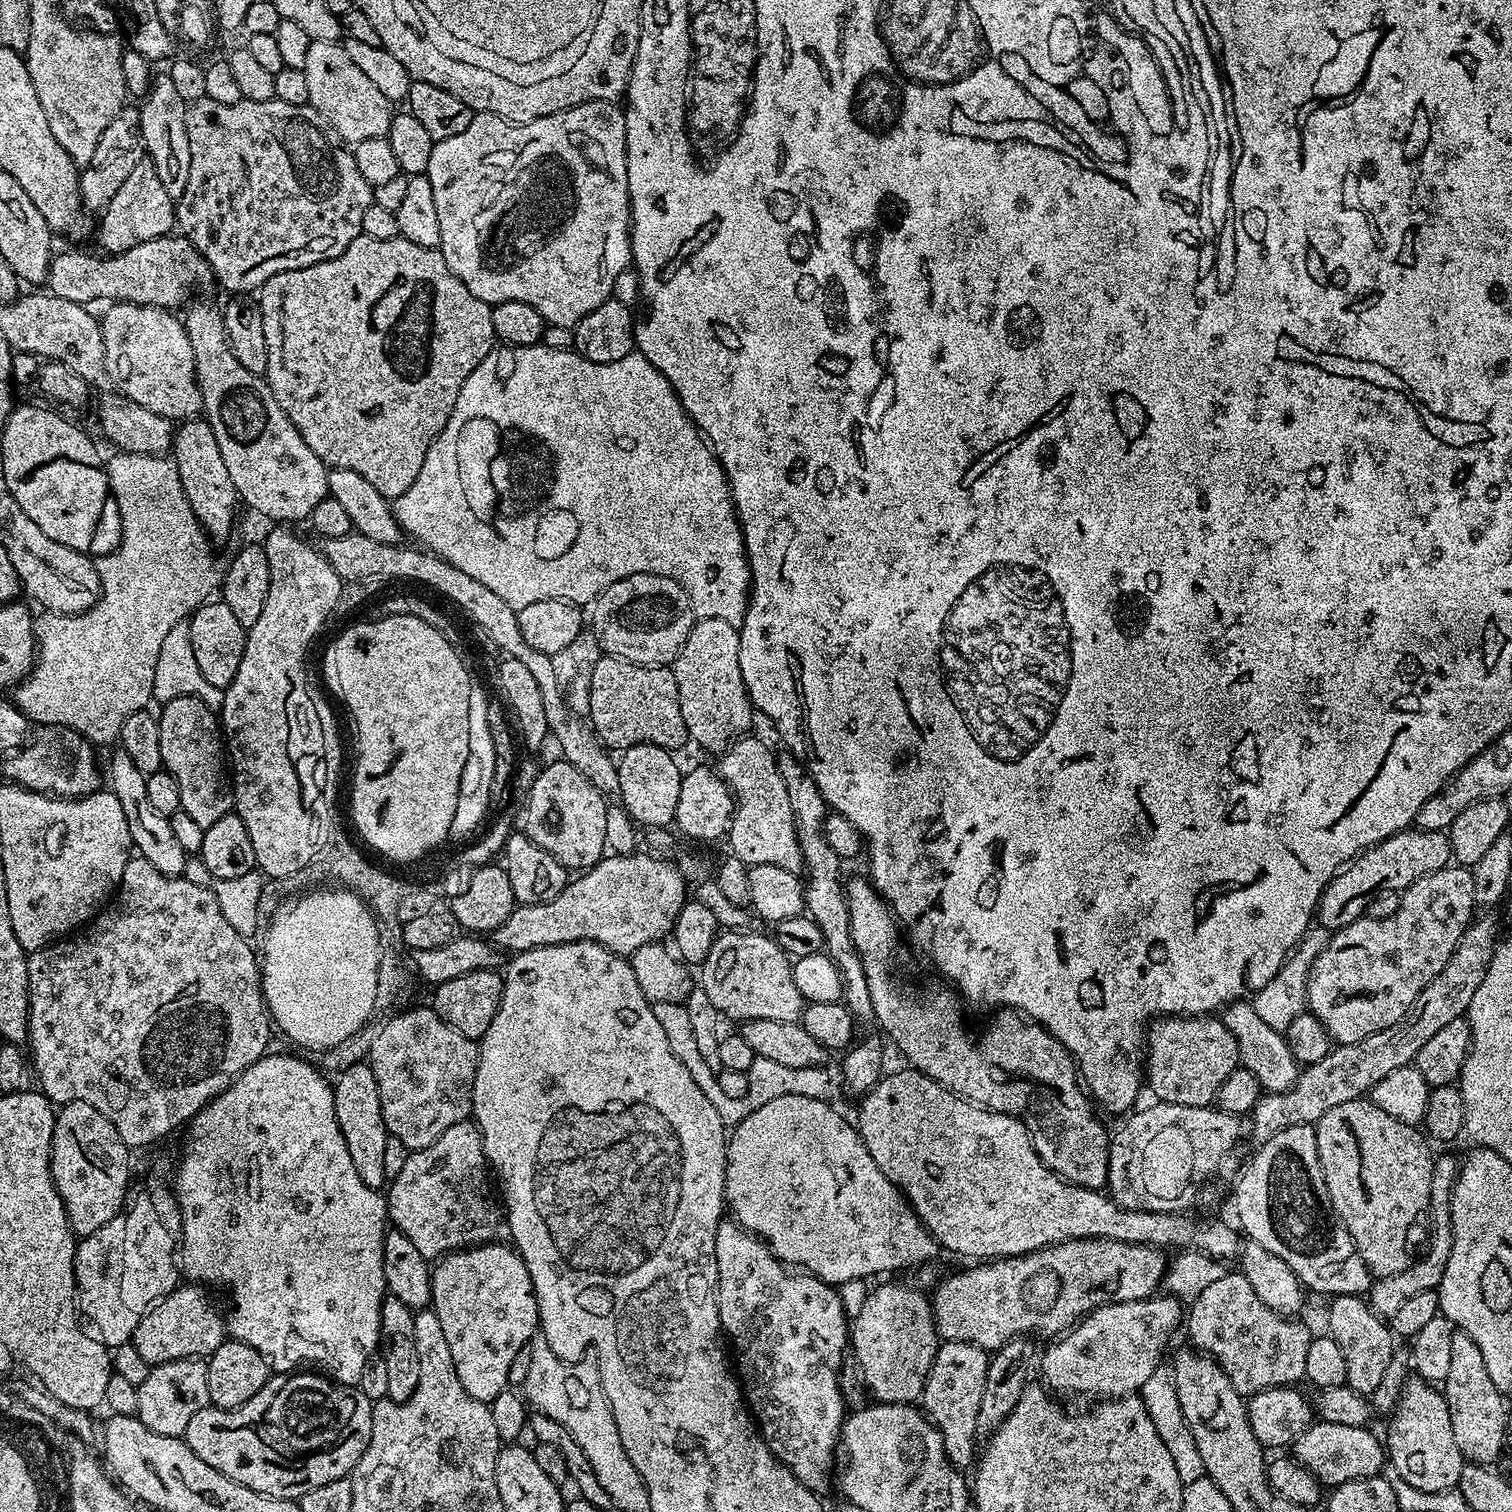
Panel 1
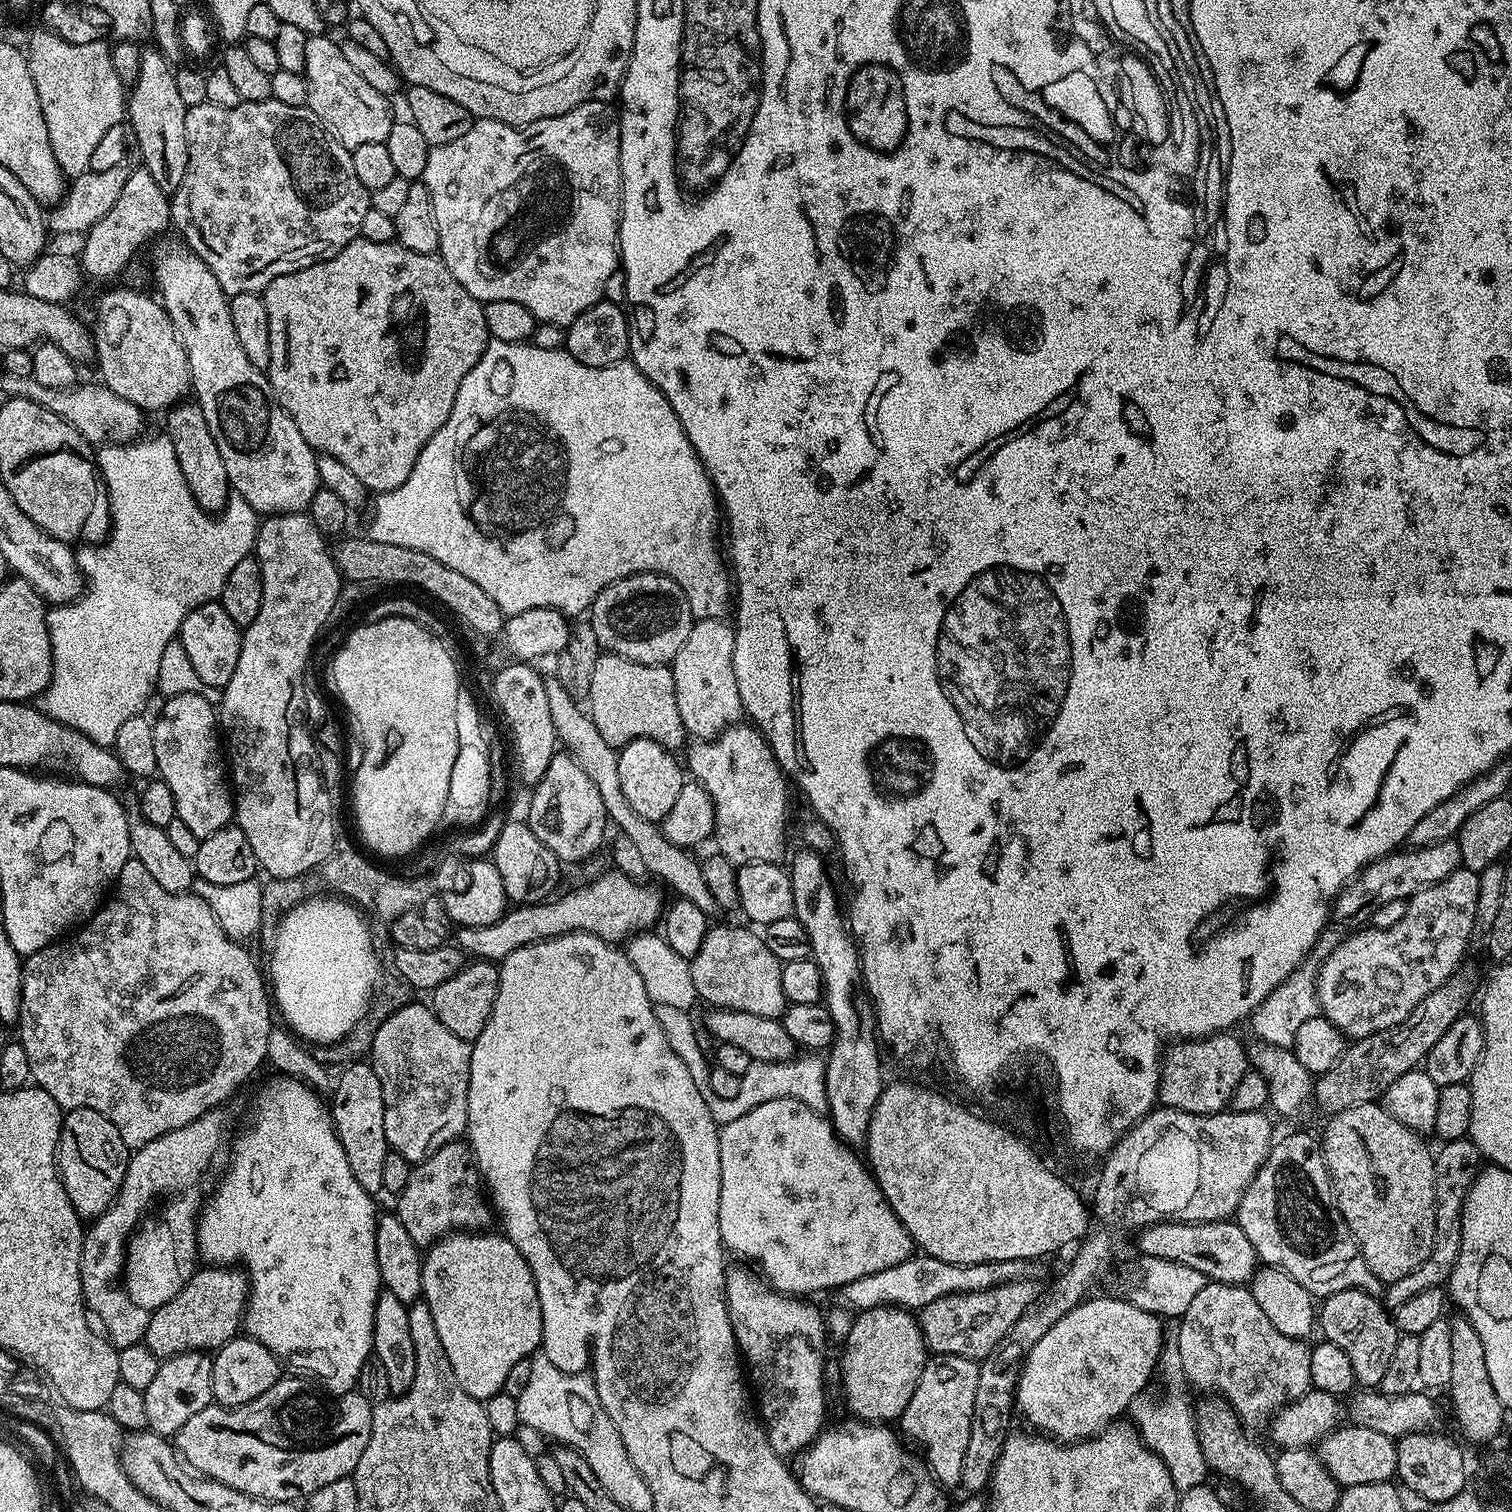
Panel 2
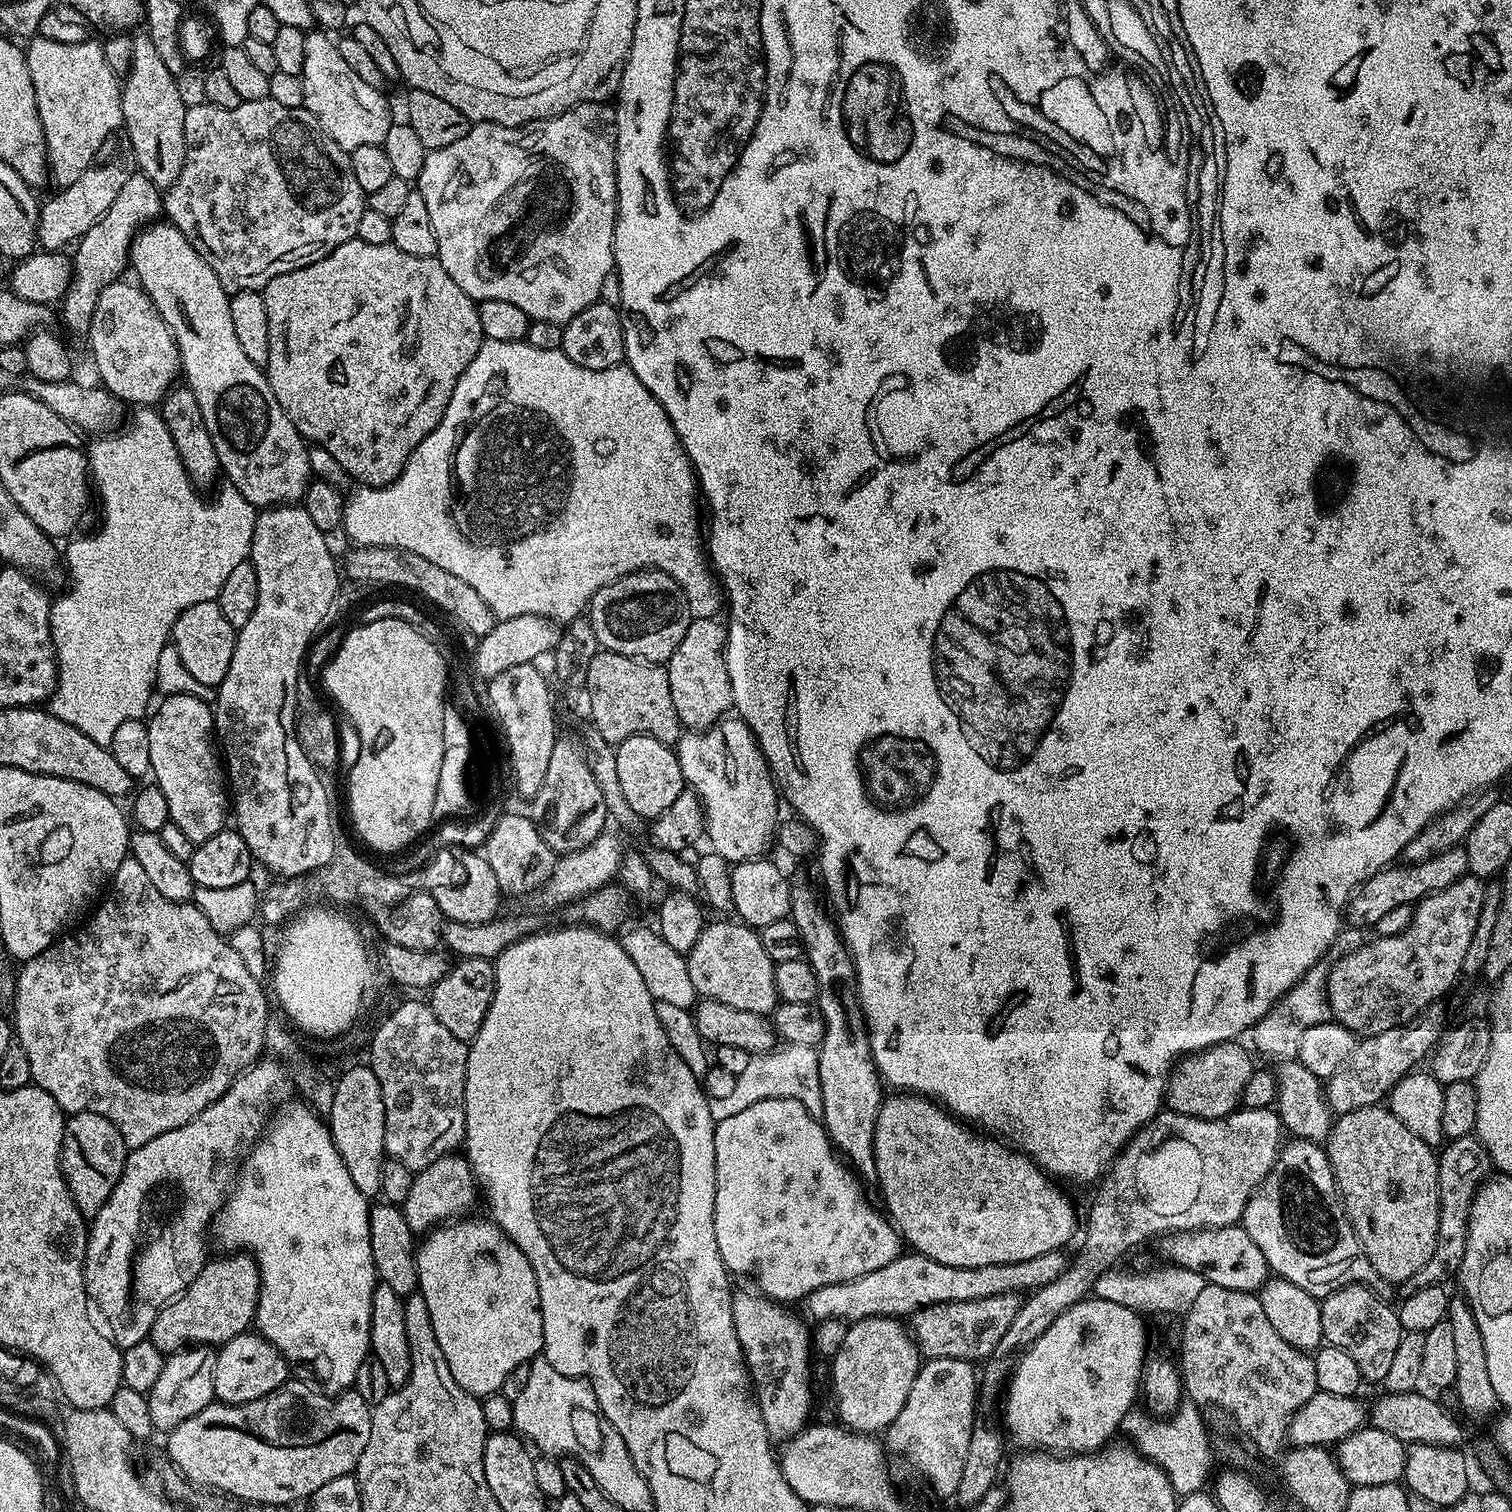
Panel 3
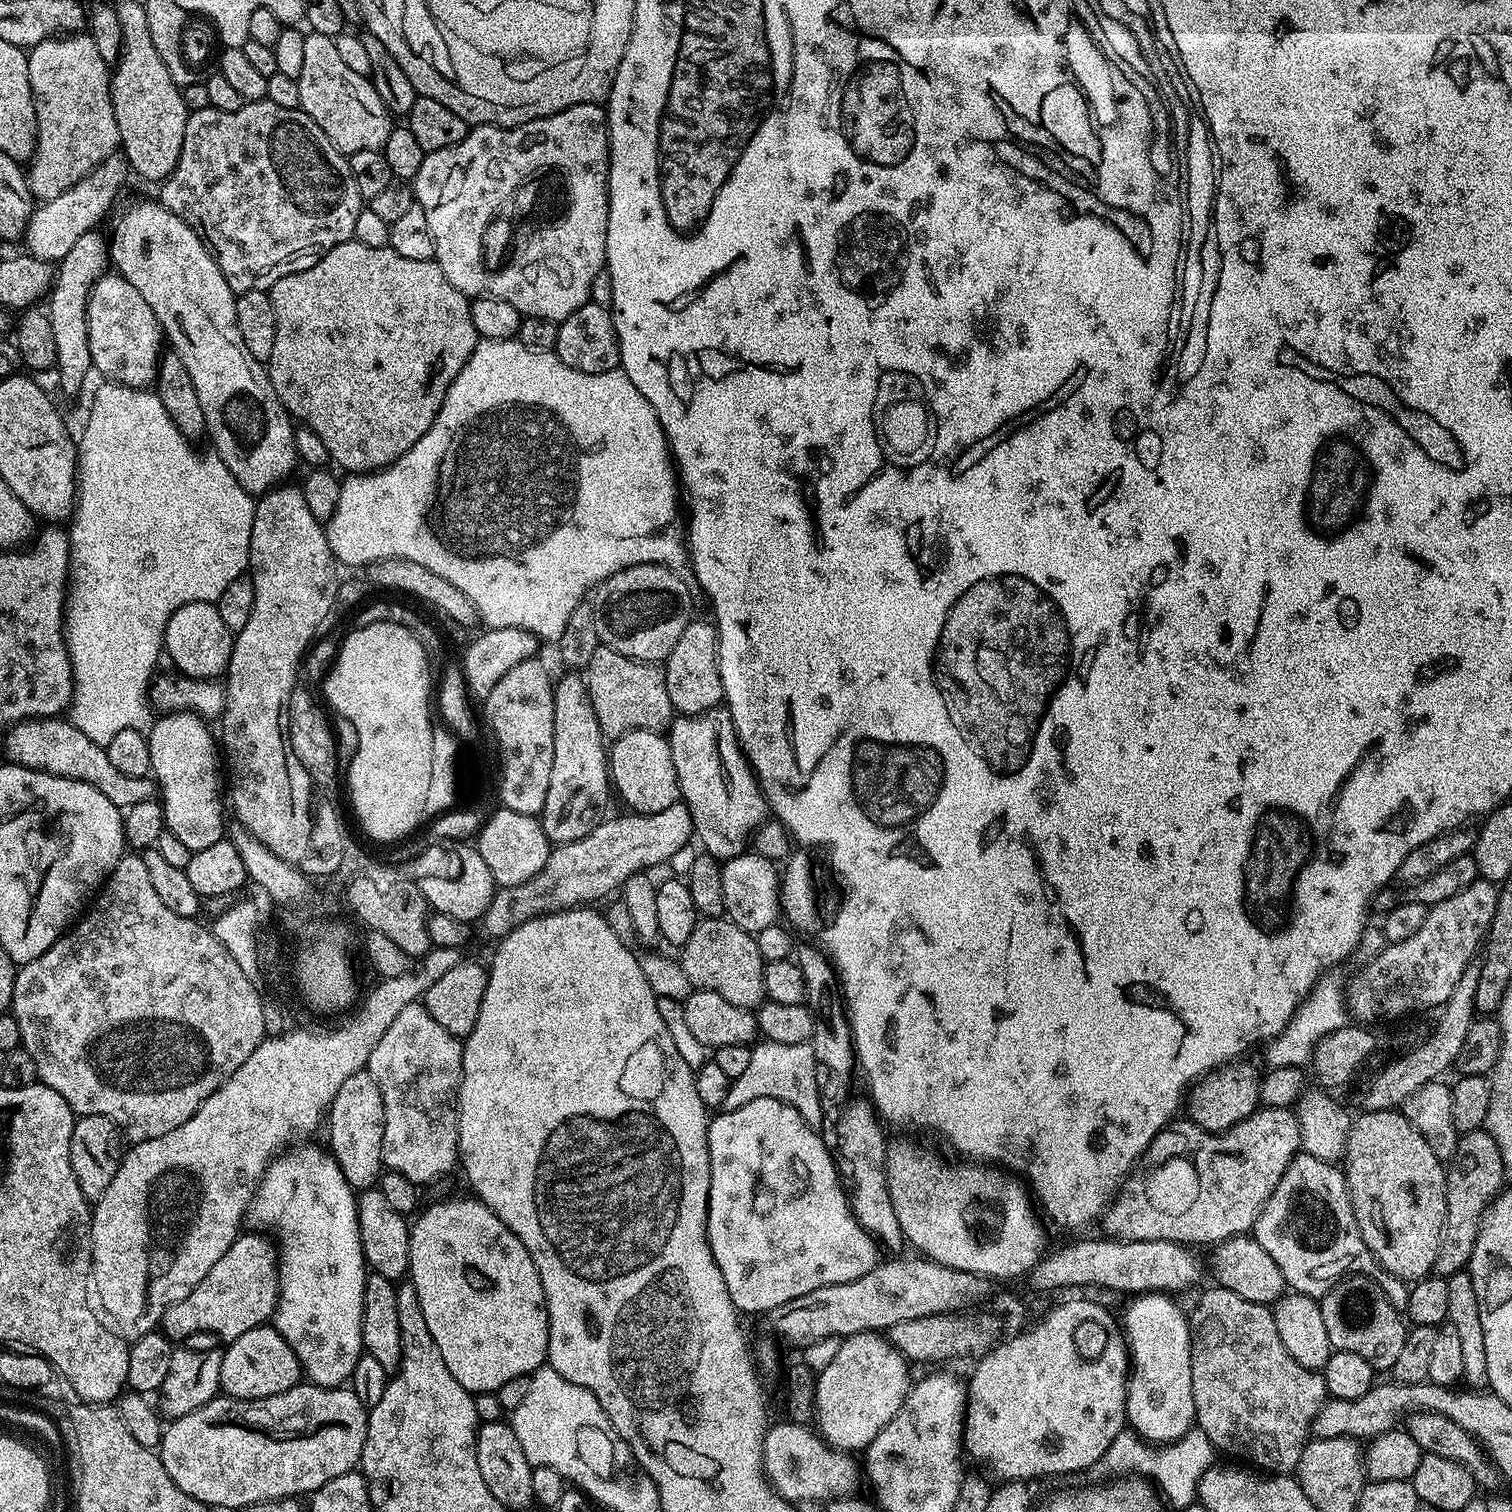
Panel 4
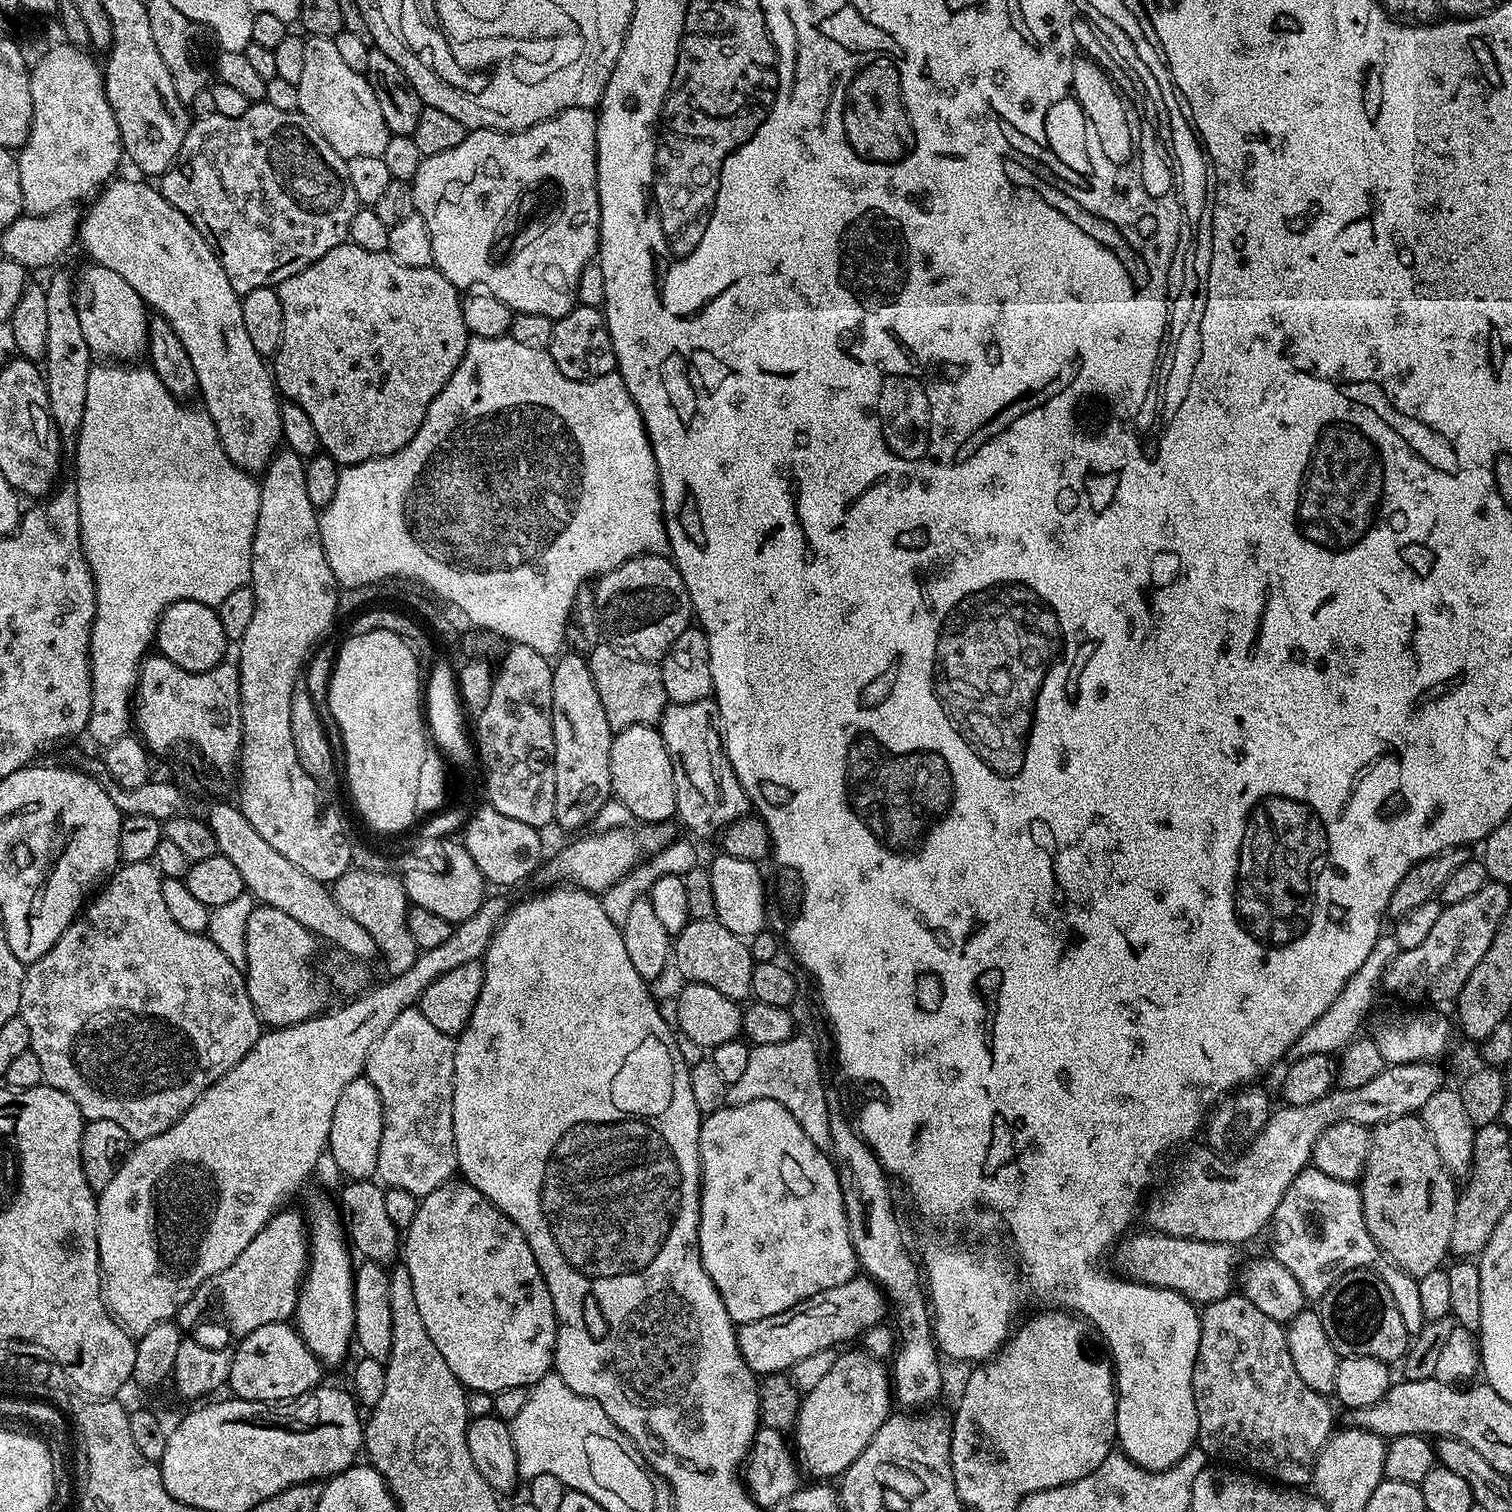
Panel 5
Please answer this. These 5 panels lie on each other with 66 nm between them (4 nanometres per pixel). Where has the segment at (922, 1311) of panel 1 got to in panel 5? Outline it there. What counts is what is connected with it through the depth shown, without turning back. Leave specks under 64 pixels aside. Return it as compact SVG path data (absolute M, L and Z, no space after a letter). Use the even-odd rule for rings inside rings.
M860 1348L854 1352L841 1351L818 1386L803 1393L794 1429L794 1455L799 1467L812 1476L843 1476L888 1420L893 1404L891 1377L885 1363Z

